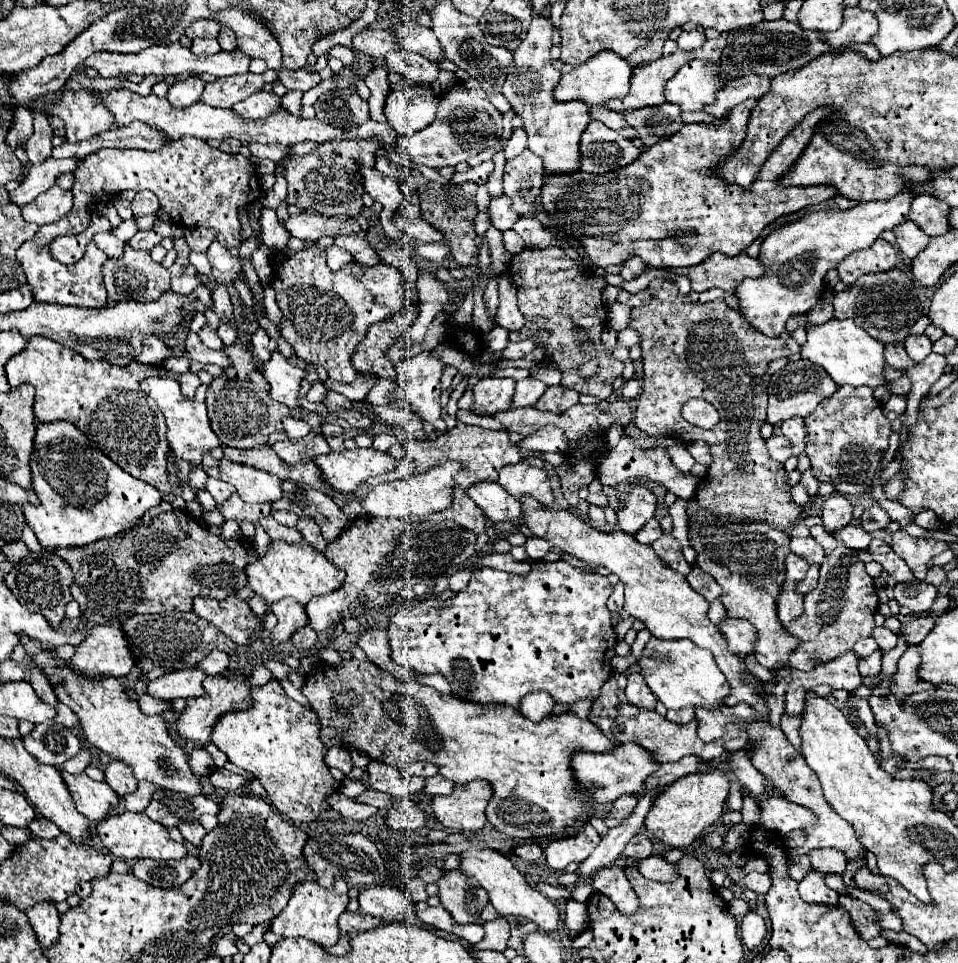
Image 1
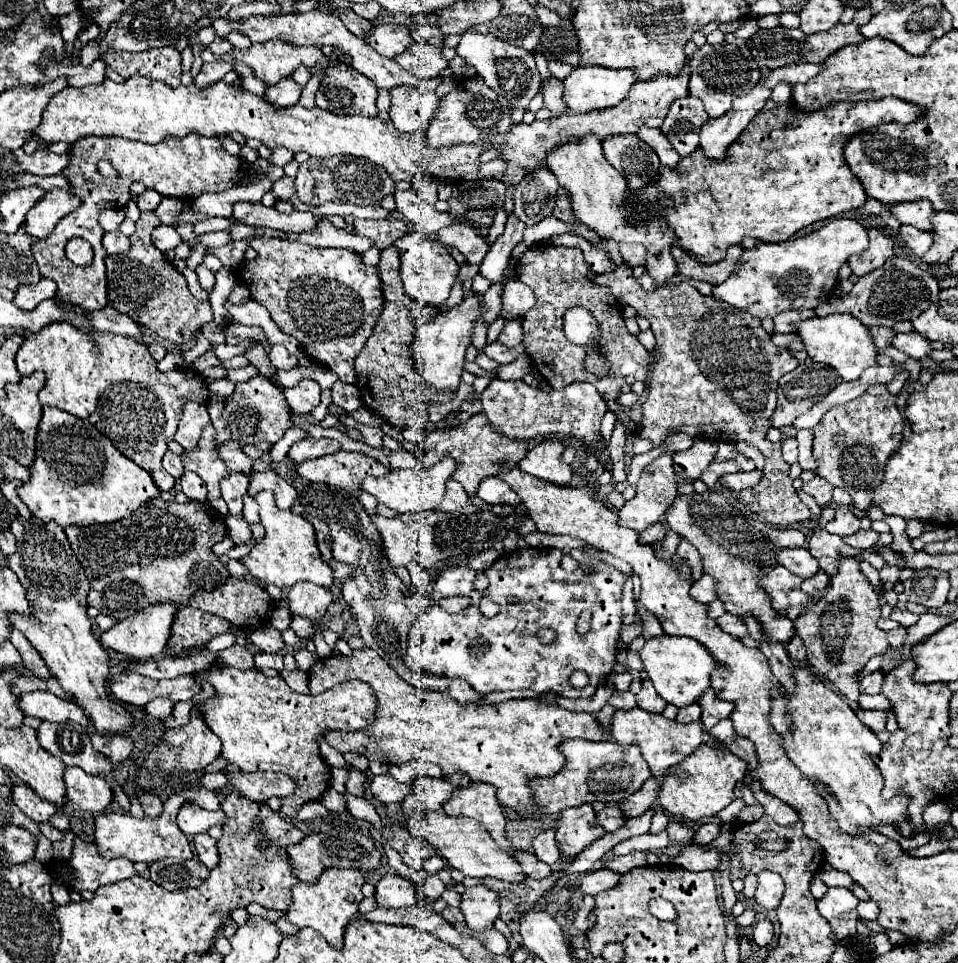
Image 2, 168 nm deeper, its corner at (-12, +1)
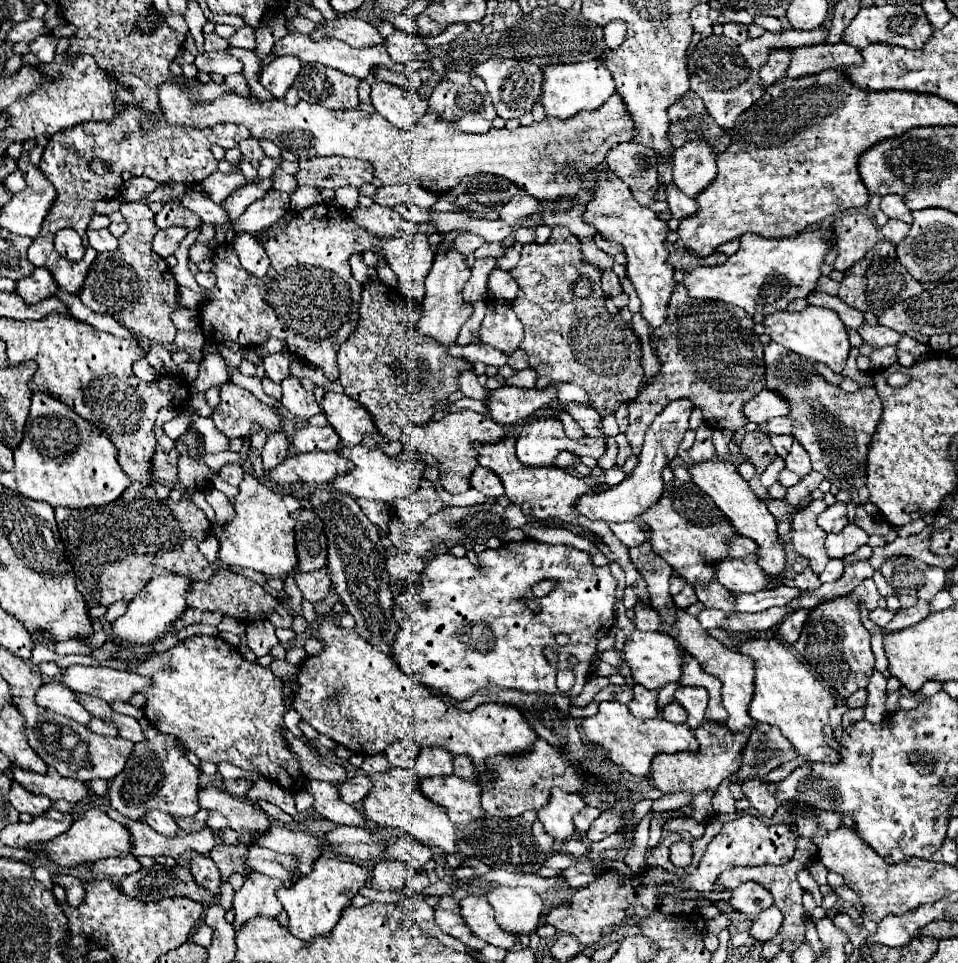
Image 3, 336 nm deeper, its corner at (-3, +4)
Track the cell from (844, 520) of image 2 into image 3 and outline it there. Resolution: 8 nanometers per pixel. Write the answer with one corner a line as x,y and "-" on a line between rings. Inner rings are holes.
836,502
832,506
828,506
820,516
818,516
818,524
822,526
824,532
840,532
846,524
848,524
848,516
846,516
846,504
844,502

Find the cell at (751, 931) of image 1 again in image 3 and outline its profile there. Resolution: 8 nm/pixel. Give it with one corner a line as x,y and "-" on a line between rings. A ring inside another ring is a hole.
770,906
770,908
766,908
766,912
762,912
762,914
754,920
750,934
752,934
756,940
766,942
766,940
770,940
770,938
776,936
776,932
778,932
780,926
782,926
782,912
780,912
776,906

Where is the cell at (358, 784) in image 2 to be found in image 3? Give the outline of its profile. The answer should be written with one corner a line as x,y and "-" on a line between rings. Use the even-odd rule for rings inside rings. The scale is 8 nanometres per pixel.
282,726
282,738
286,740
288,748
292,754
296,754
298,758
298,764
300,764
300,770
302,774
312,780
312,778
318,778
318,780
328,780
332,782
334,786
338,786
340,782
346,780
346,770
322,756
312,756
310,752
310,746
302,740
302,738
296,738
288,728

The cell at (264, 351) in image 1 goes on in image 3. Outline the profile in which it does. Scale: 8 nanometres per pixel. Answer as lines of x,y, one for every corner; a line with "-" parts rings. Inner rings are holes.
278,352
278,354
270,354
262,360
266,376
270,380
274,380
276,384
280,384
286,376
290,376
290,360
288,360
288,352

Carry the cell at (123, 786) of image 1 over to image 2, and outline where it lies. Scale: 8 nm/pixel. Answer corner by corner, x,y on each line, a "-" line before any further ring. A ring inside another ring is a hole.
135,791
135,797
139,799
139,803
145,809
145,815
147,817
155,819
155,817
161,815
163,803
161,803
161,799
157,795
151,795
151,791

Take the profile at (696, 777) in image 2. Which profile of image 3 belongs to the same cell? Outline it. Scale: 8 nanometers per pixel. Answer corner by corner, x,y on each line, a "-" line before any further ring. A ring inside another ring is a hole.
704,720
698,730
696,738
704,740
700,744
698,752
676,752
676,754
666,754
660,752
652,760
652,778
654,786
660,788
662,792
692,792
698,794
702,790
716,790
724,778
730,778
742,758
742,748
748,742
750,732
730,732
726,724
716,724
714,720

